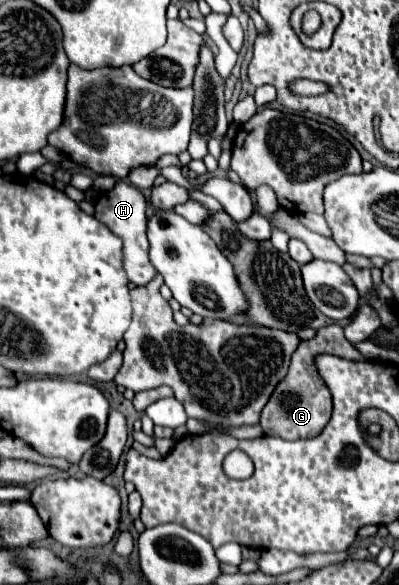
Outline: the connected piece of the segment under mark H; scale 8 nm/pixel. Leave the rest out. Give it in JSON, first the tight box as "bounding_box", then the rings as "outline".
{"bounding_box":[95,180,157,286],"outline":[[[119,180],[113,190],[103,192],[95,202],[95,218],[101,220],[103,224],[107,224],[109,230],[123,240],[123,266],[125,266],[129,282],[133,282],[135,286],[143,286],[157,276],[155,268],[147,256],[149,240],[145,234],[145,228],[147,228],[145,206],[147,206],[145,196],[133,184],[129,184],[125,180]]]}

